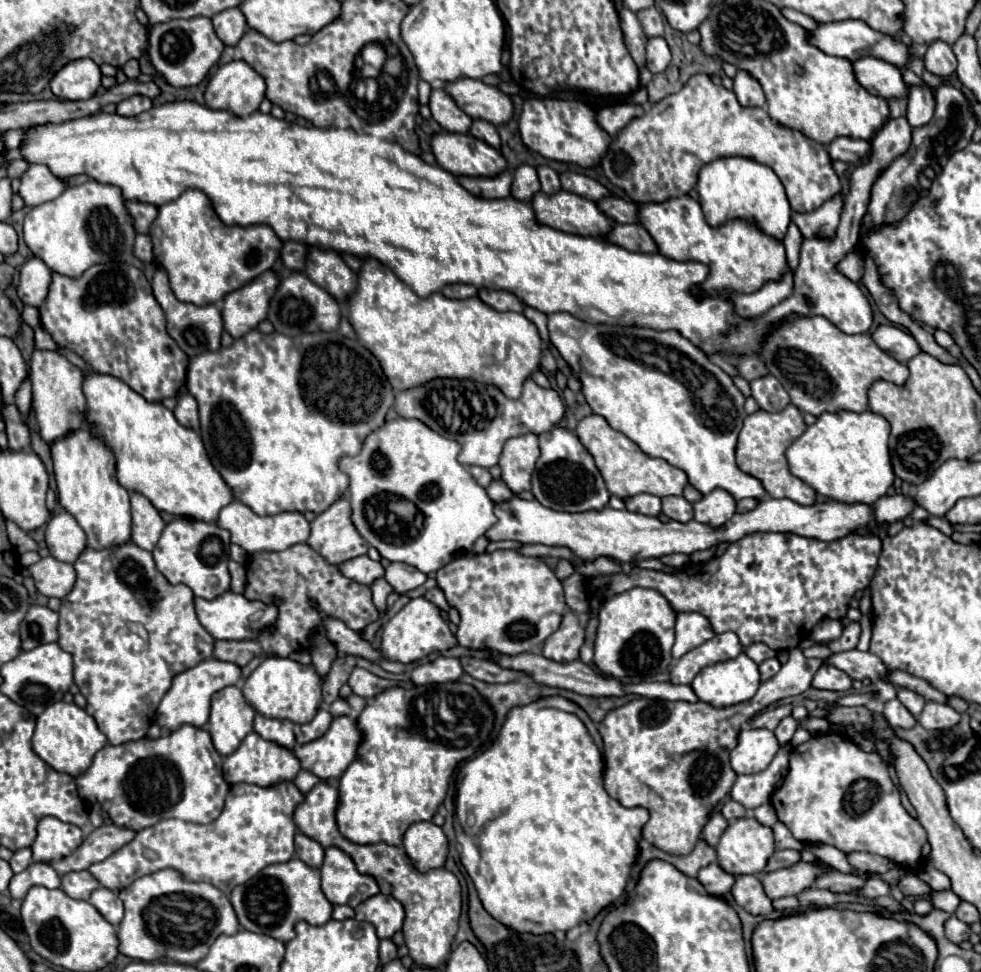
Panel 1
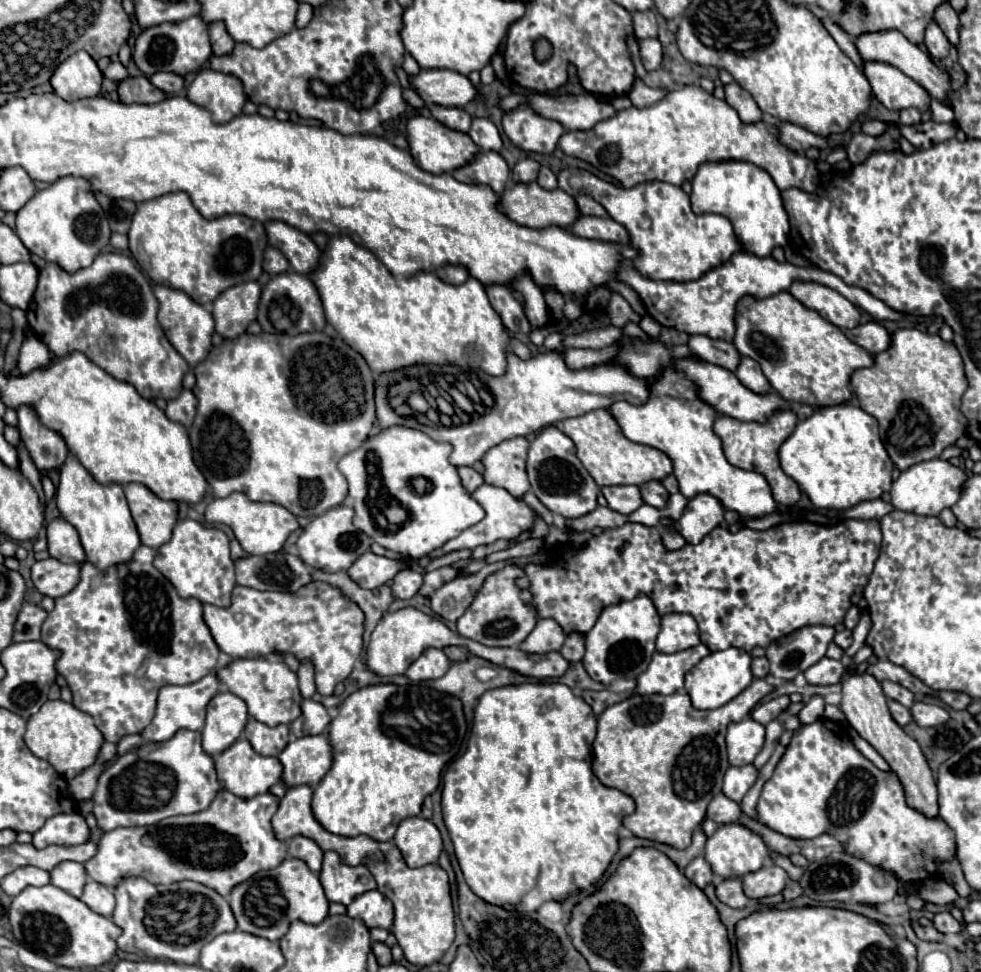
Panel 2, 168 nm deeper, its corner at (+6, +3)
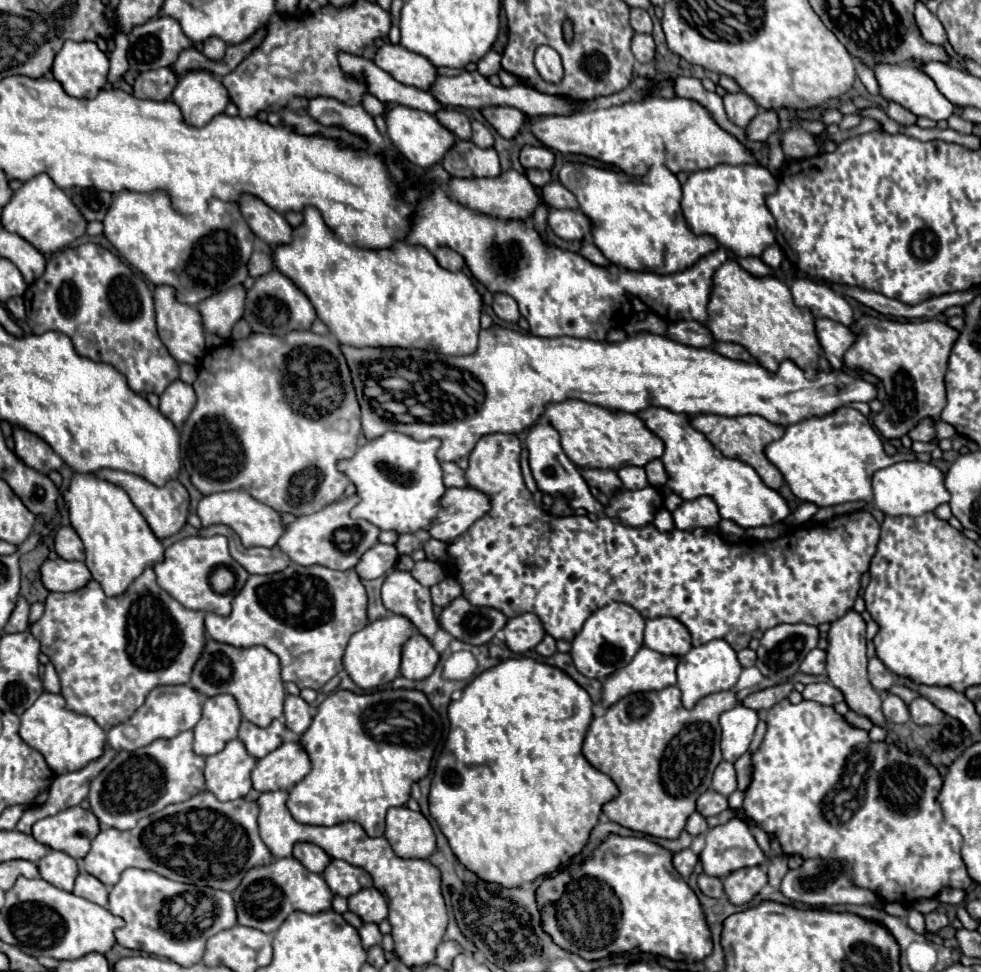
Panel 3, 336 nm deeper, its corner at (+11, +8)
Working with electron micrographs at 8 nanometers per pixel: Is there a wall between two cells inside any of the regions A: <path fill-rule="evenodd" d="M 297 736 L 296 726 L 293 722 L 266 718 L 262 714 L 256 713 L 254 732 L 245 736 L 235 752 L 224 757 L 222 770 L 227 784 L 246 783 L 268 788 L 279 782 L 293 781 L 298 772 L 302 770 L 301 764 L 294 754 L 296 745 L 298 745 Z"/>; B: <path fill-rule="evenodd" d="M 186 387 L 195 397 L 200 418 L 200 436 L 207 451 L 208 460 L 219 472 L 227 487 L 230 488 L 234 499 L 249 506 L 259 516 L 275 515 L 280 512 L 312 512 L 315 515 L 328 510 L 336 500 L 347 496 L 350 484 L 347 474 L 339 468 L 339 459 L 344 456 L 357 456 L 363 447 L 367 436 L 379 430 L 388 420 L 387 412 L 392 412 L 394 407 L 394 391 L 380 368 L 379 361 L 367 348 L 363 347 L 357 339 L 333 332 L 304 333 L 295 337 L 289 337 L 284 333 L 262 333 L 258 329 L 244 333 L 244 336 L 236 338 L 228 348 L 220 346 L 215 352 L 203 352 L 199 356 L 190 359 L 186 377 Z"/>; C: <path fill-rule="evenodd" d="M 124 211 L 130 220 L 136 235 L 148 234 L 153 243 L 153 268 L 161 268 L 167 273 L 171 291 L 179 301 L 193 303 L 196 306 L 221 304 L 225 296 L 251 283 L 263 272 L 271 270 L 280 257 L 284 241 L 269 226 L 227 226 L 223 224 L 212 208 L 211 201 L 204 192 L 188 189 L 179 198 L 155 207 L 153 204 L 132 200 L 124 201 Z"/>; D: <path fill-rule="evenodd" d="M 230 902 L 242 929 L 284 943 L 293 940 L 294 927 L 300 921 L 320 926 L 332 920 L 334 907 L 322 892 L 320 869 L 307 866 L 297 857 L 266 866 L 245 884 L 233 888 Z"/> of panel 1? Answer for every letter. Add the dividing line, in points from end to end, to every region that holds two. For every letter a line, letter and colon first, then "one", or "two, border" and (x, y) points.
A: two, border (254, 732), (269, 741), (274, 741), (293, 751)
B: one
C: two, border (158, 207), (154, 219), (147, 229), (148, 233)
D: one

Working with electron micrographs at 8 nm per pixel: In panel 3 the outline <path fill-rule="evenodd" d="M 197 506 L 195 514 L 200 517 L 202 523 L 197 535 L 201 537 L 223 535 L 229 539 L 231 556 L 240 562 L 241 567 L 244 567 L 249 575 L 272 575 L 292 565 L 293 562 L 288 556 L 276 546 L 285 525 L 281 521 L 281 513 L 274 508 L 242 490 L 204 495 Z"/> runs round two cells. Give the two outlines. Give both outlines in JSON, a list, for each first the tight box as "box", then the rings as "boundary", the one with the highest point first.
[{"box":[195,490,285,548],"boundary":[[[228,490],[204,495],[197,506],[195,514],[200,517],[201,527],[210,527],[215,524],[226,525],[238,535],[244,548],[273,548],[285,529],[281,521],[281,513],[242,490]]]},{"box":[198,524,293,575],"boundary":[[[215,524],[210,527],[200,527],[199,529],[198,536],[223,535],[226,539],[229,539],[231,556],[240,562],[241,567],[244,567],[249,575],[272,575],[272,573],[283,571],[293,563],[278,546],[273,548],[244,548],[238,535],[226,525]]]}]

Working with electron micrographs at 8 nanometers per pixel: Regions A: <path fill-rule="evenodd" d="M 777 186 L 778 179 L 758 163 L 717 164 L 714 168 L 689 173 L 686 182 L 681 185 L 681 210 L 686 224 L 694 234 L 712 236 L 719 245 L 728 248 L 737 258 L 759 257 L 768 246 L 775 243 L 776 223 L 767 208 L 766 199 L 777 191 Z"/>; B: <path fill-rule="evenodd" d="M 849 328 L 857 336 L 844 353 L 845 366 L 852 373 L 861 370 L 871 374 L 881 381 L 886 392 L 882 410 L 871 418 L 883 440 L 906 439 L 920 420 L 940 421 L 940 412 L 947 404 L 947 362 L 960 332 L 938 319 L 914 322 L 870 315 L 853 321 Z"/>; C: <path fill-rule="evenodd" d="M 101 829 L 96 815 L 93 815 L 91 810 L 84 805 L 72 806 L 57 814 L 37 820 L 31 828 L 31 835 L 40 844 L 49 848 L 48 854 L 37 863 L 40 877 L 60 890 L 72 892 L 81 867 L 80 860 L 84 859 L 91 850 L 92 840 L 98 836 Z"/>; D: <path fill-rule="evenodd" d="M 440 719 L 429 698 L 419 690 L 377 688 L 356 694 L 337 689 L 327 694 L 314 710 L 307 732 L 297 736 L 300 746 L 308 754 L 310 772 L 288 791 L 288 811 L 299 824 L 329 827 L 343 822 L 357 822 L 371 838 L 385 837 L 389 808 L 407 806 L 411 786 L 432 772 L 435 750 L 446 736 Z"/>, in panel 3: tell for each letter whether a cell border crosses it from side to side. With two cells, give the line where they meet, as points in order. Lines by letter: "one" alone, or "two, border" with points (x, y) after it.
A: one
B: one
C: two, border (49, 849), (64, 851), (79, 861)
D: one

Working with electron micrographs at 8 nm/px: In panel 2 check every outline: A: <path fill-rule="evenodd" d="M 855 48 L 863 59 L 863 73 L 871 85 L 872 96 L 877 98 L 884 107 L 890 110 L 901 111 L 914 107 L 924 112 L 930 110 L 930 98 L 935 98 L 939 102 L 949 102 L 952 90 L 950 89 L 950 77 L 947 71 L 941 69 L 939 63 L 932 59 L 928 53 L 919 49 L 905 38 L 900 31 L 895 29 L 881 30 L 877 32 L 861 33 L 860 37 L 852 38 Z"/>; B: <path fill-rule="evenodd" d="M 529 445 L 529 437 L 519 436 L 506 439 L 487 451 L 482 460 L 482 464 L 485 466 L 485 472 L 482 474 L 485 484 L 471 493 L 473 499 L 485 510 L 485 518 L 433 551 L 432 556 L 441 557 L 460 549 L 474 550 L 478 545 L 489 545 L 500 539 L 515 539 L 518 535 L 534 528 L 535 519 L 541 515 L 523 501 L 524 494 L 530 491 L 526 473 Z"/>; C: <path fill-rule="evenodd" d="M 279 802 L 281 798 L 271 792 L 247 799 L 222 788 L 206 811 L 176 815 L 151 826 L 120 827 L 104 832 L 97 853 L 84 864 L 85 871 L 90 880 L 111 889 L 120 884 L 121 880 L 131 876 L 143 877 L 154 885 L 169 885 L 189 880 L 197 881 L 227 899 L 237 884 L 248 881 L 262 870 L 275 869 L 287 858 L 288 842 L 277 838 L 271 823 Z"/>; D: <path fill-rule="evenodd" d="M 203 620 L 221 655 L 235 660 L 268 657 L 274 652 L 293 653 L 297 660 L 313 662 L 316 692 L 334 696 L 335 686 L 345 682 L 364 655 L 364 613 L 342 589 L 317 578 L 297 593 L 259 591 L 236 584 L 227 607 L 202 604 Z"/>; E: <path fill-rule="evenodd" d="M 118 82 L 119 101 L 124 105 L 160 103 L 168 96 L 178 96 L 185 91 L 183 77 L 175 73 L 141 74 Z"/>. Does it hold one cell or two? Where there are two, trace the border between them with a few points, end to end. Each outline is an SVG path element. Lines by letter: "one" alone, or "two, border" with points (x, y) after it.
A: two, border (863, 62), (865, 60), (887, 62), (916, 80), (931, 96)
B: two, border (485, 484), (505, 488), (515, 496), (522, 498)
C: one
D: one
E: two, border (148, 76), (148, 80), (167, 96)

